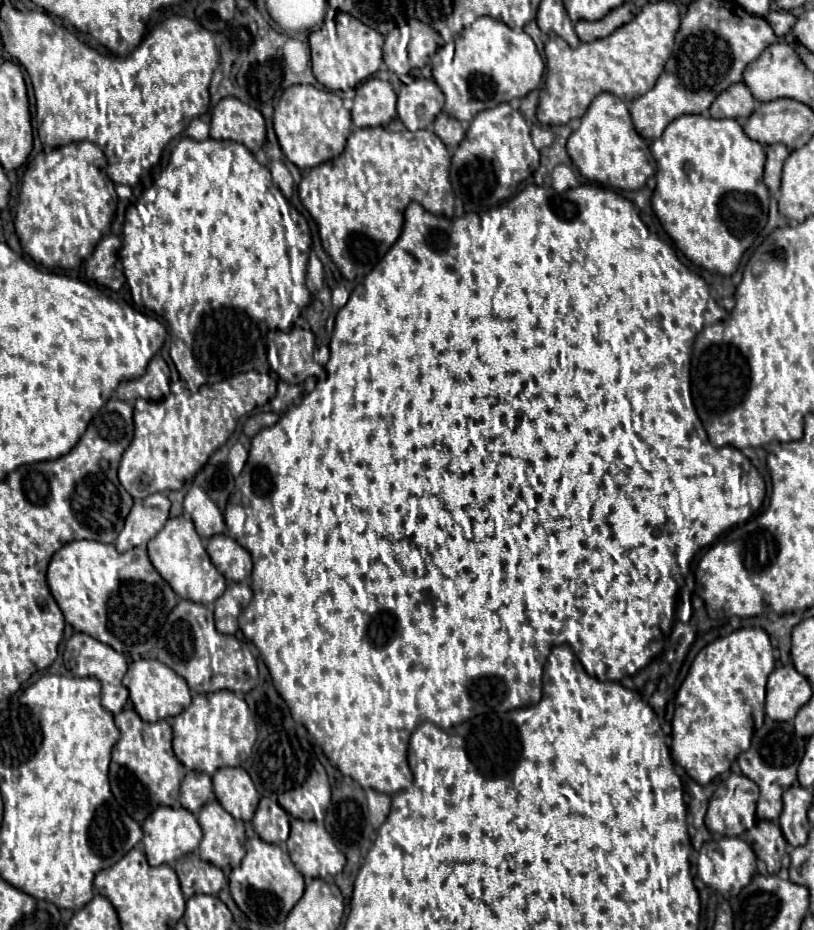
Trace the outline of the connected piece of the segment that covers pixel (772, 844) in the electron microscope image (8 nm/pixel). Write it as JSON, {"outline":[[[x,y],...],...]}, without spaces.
{"outline":[[[759,821],[753,829],[747,831],[745,841],[753,847],[757,857],[765,861],[767,871],[777,875],[781,869],[781,859],[787,851],[787,841],[781,833],[781,827],[773,821]]]}

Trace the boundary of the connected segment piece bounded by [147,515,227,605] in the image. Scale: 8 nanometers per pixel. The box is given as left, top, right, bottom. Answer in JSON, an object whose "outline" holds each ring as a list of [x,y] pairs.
{"outline":[[[179,515],[179,517],[169,519],[165,523],[165,527],[149,541],[147,551],[149,551],[149,559],[151,559],[153,567],[159,571],[159,575],[173,587],[173,591],[181,599],[209,605],[217,597],[223,595],[223,591],[227,587],[225,577],[211,563],[189,515]]]}

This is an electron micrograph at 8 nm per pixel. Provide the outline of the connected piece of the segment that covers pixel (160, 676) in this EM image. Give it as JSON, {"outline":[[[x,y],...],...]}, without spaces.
{"outline":[[[157,659],[133,661],[123,677],[123,685],[129,689],[129,697],[135,705],[135,711],[145,721],[159,721],[167,717],[175,717],[191,703],[191,691],[189,691],[187,681]]]}

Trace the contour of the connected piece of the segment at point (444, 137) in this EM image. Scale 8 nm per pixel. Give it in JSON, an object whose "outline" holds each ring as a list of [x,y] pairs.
{"outline":[[[441,111],[441,113],[437,115],[437,119],[435,119],[435,123],[433,123],[433,133],[449,147],[451,153],[457,149],[457,145],[459,145],[461,139],[465,137],[463,125],[461,125],[455,117],[447,115],[445,111]]]}

